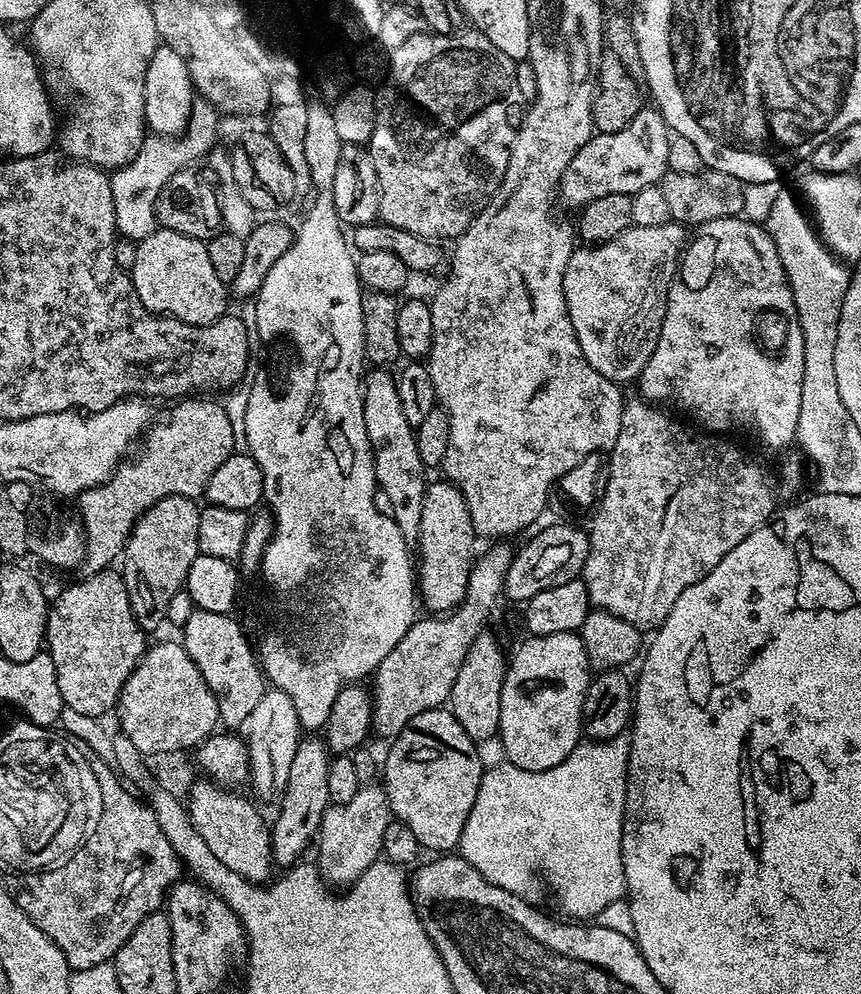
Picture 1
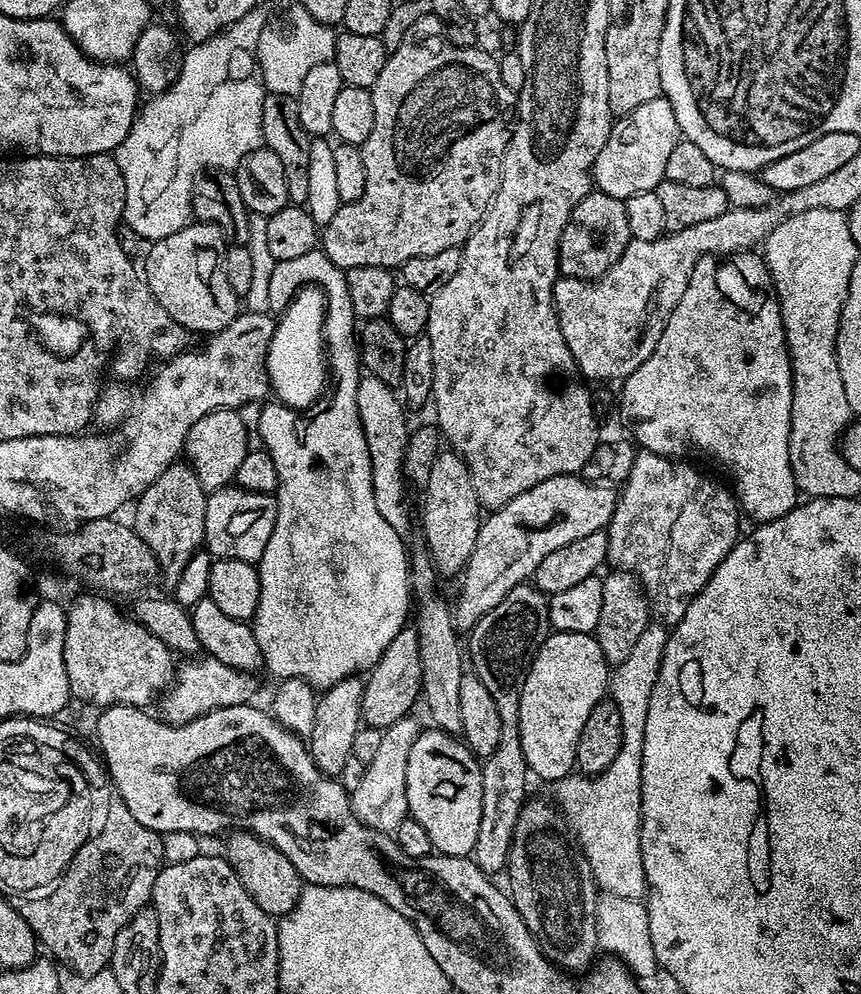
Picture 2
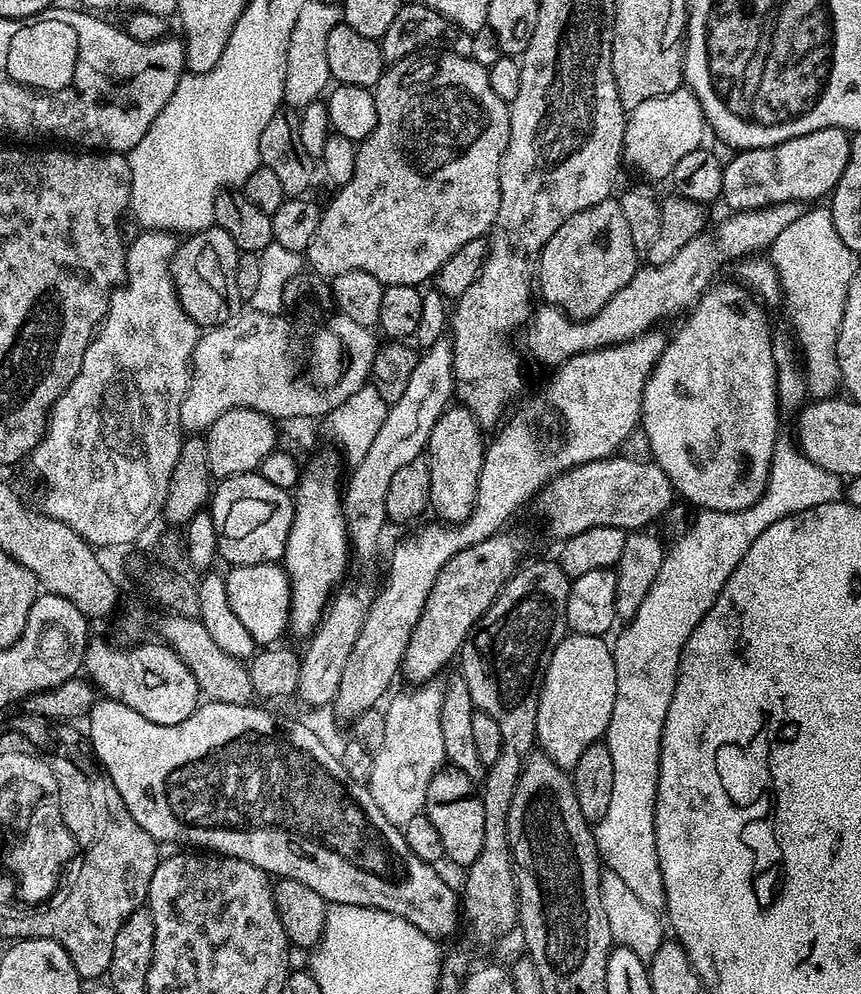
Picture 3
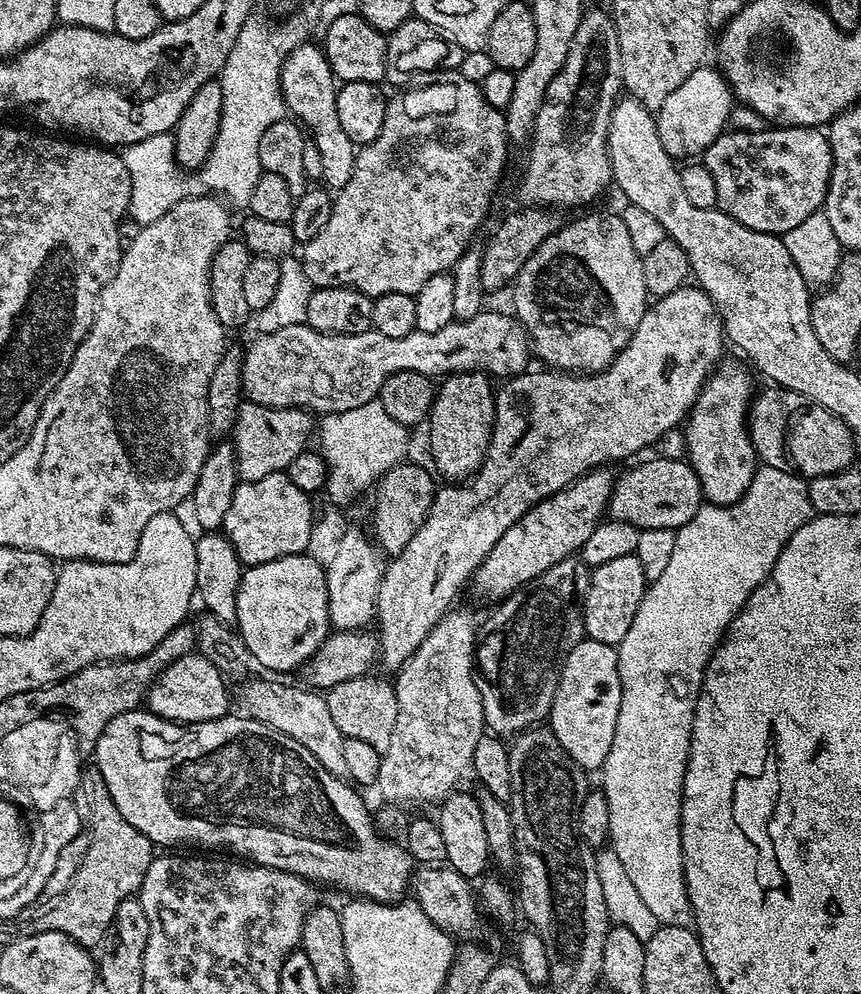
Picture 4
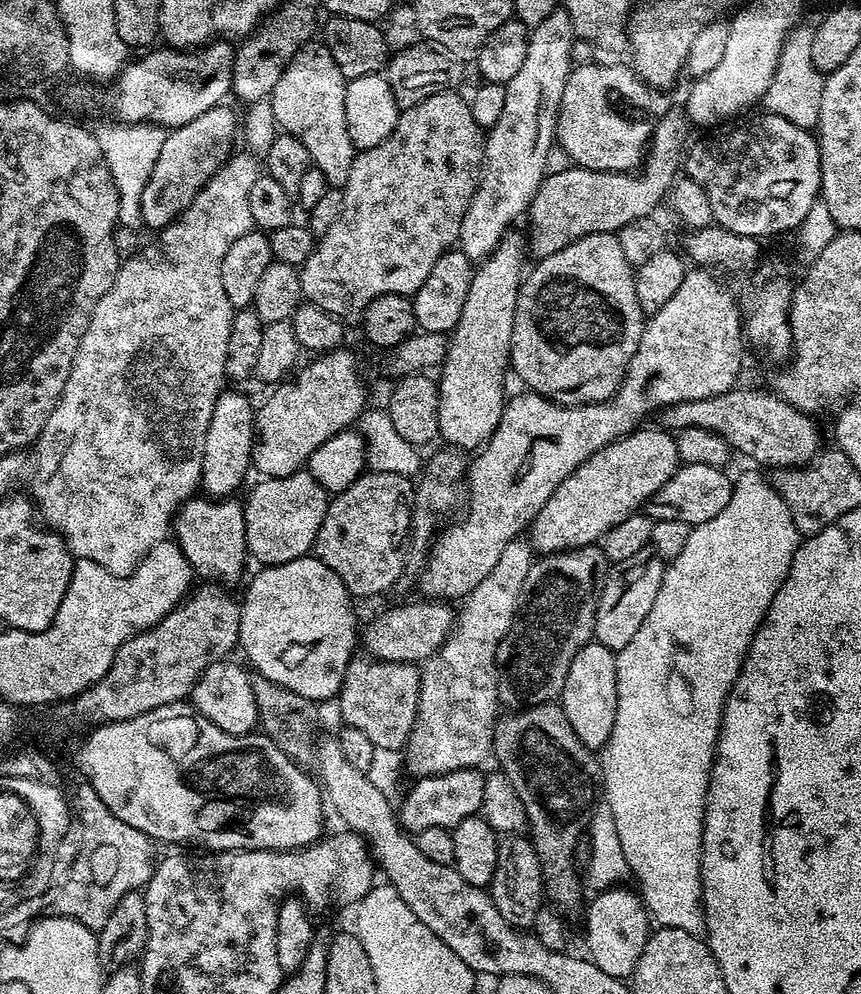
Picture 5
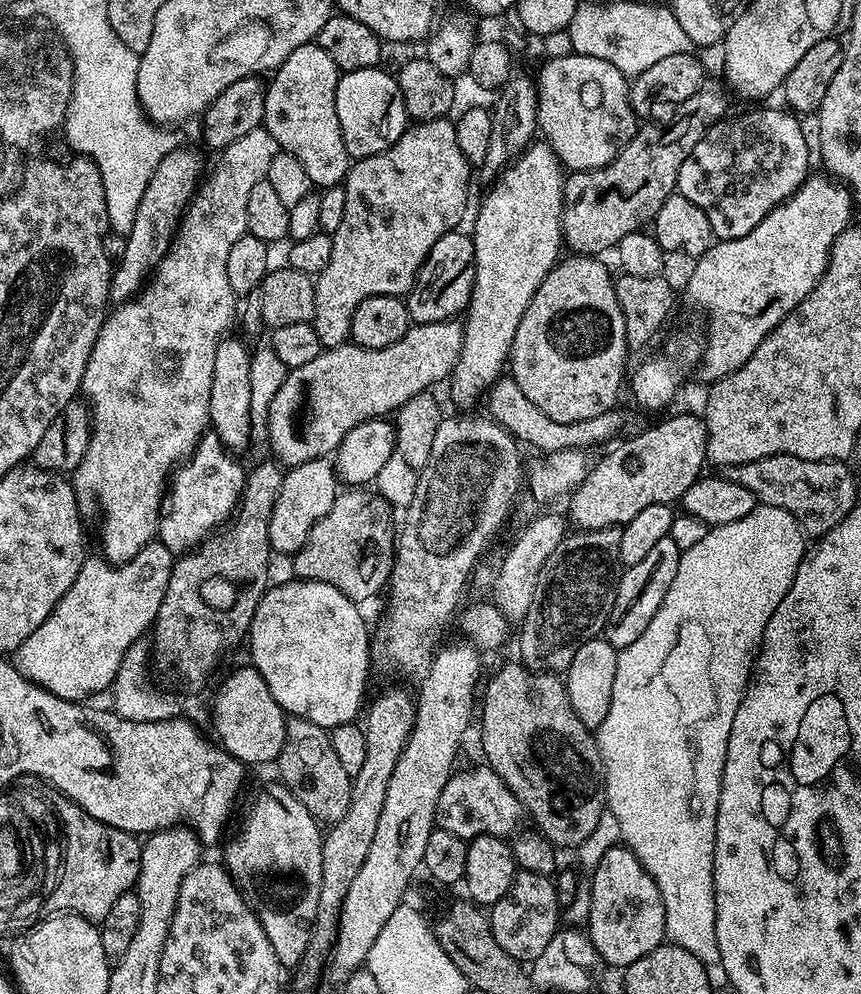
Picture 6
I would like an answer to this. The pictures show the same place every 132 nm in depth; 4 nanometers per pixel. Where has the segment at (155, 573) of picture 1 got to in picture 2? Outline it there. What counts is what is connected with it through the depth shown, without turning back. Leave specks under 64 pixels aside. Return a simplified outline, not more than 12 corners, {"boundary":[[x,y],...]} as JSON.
{"boundary":[[187,462],[135,501],[136,533],[175,589],[201,551],[208,493]]}

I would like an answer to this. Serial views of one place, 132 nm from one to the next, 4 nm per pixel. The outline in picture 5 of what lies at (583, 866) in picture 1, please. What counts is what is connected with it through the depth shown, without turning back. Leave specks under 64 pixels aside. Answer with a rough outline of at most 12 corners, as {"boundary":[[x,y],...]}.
{"boundary":[[760,472],[616,652],[600,760],[659,927],[704,932],[724,700],[800,531]]}

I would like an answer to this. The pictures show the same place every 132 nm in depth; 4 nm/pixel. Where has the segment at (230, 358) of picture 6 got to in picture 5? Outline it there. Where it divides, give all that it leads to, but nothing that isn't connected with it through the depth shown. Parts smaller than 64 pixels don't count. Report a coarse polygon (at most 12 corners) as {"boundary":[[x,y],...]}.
{"boundary":[[221,391],[199,487],[232,498],[253,467],[257,409]]}

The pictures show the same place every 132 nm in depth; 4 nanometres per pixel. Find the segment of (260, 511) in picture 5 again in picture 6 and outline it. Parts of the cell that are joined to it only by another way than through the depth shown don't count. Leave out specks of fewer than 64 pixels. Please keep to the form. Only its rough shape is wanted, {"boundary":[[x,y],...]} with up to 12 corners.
{"boundary":[[328,458],[291,465],[270,514],[273,553],[291,557],[334,506]]}

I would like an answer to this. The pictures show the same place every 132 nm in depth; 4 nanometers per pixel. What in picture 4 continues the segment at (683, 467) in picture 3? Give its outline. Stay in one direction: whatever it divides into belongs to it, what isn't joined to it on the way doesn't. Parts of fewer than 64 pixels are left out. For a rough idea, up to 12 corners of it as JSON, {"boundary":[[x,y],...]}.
{"boundary":[[725,359],[683,425],[704,500],[733,504],[758,467],[754,387]]}

